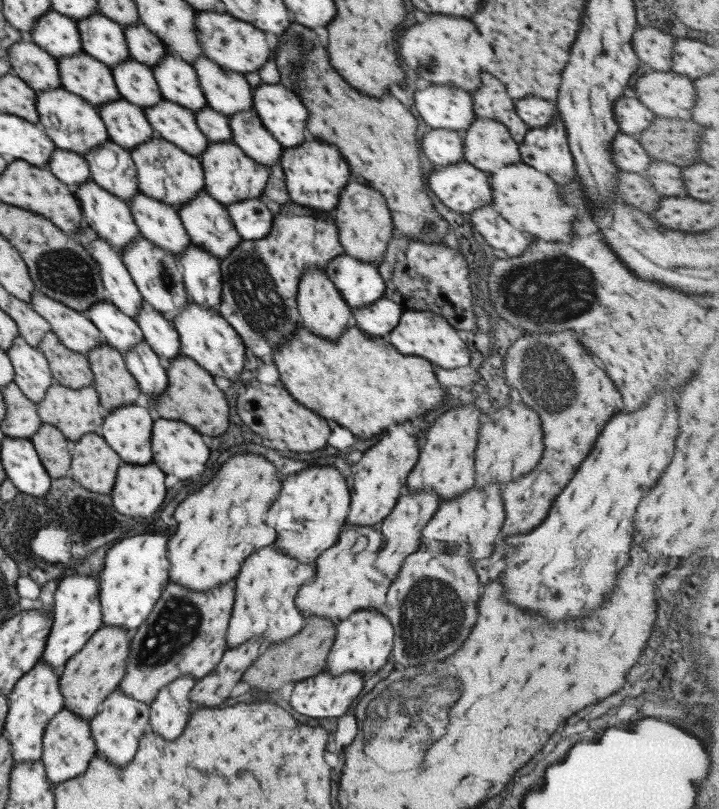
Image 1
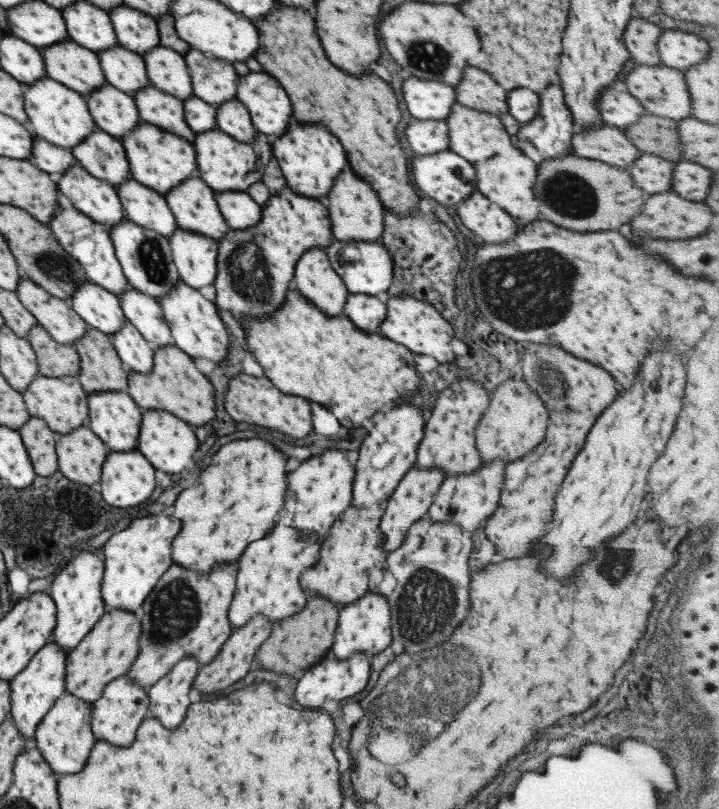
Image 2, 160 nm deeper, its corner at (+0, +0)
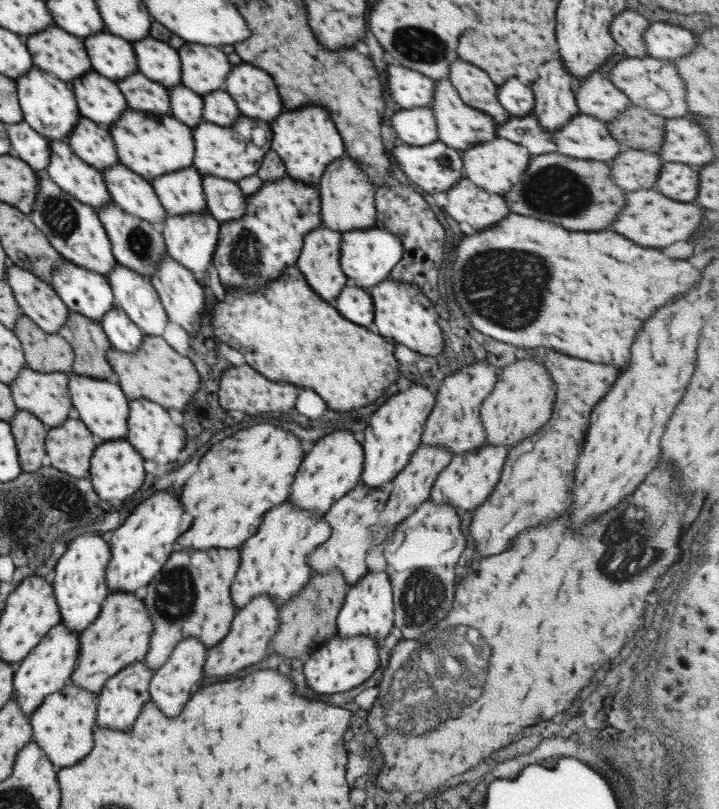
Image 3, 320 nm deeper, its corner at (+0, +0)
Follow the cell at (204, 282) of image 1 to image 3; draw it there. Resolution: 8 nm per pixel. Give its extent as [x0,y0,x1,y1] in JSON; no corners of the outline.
[159,211,220,275]

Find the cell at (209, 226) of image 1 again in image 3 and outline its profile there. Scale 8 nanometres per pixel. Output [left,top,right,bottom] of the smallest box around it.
[149,166,207,215]

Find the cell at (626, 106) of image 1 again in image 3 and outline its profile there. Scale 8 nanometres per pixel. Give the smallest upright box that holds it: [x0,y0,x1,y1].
[573,70,629,122]

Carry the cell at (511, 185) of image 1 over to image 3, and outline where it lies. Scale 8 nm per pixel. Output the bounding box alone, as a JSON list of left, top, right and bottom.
[460,137,531,194]

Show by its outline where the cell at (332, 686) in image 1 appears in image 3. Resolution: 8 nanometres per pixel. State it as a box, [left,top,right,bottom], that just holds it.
[302,635,379,694]

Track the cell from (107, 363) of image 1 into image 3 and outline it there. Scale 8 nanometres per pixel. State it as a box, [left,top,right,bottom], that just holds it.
[56,310,114,381]

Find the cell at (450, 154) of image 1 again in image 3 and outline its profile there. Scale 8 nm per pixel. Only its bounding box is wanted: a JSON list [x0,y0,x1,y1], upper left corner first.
[389,108,438,146]

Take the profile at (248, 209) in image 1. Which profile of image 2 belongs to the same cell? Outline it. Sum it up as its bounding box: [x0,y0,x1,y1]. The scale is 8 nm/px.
[214,192,261,230]

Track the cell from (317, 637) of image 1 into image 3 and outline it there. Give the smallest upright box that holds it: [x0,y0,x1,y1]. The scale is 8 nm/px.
[270,570,349,658]

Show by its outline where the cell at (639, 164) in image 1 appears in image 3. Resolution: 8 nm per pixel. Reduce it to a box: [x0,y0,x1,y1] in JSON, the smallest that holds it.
[496,113,619,162]

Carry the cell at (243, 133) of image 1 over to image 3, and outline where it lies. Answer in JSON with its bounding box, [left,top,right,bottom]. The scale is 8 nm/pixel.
[201,90,241,126]

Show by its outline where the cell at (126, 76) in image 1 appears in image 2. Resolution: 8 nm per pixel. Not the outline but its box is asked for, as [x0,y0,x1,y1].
[96,45,149,96]

